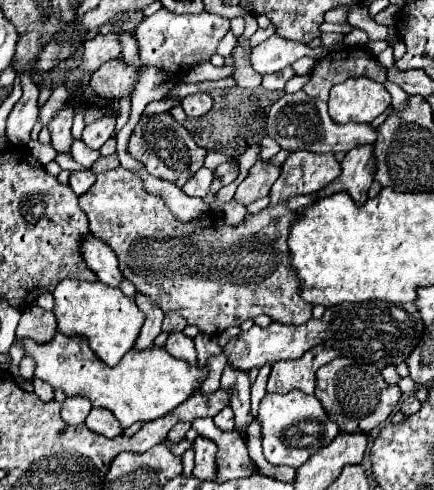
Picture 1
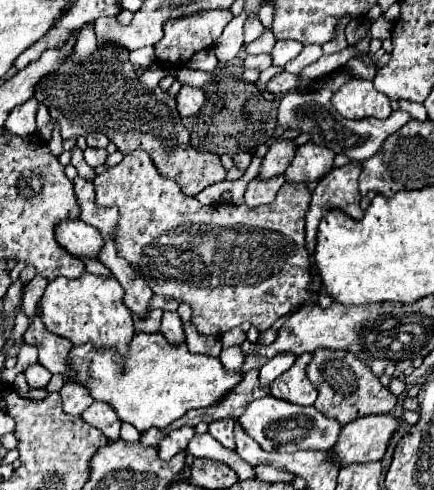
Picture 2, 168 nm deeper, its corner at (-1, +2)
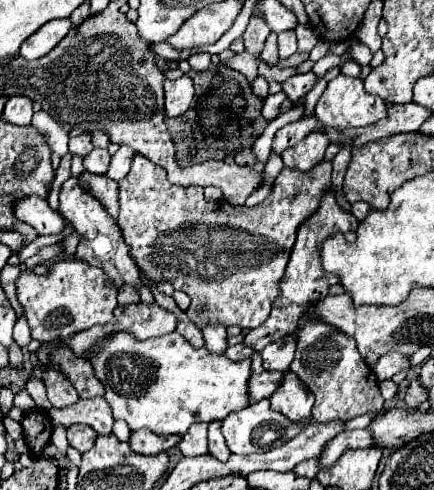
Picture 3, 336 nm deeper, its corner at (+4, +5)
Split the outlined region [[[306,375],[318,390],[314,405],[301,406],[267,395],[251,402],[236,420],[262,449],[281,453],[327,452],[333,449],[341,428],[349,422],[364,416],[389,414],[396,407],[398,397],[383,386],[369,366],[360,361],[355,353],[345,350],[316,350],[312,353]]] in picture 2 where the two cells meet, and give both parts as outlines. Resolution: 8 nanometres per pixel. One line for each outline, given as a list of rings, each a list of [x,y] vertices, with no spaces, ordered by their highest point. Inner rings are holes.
[[[316,350],[312,353],[306,375],[318,390],[318,397],[313,406],[319,410],[319,413],[335,419],[343,427],[364,416],[389,414],[396,407],[398,397],[392,394],[388,387],[383,386],[369,366],[360,361],[355,353],[345,350]]]
[[[272,395],[257,398],[248,405],[245,412],[236,420],[262,449],[268,452],[294,453],[298,451],[327,452],[333,449],[341,424],[333,418],[319,413],[315,406],[301,406],[280,400]]]

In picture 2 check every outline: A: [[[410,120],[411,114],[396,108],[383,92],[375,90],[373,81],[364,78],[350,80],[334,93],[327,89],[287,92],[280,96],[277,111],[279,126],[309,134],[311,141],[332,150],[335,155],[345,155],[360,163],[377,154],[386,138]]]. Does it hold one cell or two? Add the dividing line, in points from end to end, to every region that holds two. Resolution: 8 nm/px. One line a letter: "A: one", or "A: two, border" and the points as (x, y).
A: two, border (333, 93), (330, 97), (331, 105), (349, 119), (369, 116), (383, 119), (395, 107)

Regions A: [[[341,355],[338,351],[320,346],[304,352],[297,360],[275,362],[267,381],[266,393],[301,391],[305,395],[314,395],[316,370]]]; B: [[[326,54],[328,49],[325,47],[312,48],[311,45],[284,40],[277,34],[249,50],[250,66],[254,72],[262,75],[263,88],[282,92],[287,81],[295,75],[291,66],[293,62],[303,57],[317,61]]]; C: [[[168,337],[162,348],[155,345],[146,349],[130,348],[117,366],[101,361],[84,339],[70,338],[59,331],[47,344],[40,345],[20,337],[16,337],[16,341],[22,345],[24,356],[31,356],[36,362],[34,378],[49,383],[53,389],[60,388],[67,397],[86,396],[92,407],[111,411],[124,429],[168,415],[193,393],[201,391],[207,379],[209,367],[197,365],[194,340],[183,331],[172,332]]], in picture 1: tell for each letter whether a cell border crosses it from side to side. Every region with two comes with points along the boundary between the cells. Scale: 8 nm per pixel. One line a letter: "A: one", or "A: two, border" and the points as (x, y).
A: one
B: two, border (290, 66), (276, 71), (262, 75)
C: two, border (164, 346), (171, 355), (185, 359), (191, 364), (196, 364)

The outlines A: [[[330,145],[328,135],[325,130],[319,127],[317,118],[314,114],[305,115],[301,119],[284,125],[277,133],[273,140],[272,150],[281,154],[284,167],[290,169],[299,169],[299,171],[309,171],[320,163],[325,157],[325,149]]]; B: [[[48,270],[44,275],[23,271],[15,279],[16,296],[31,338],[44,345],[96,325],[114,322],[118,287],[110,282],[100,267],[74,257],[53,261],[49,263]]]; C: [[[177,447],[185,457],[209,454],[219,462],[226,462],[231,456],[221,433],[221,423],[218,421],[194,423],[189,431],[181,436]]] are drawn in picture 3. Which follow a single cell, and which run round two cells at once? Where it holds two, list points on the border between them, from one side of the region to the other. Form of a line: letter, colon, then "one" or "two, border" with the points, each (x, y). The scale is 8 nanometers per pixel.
A: two, border (318, 127), (315, 127), (295, 144), (279, 153)
B: one
C: two, border (208, 423), (207, 438), (208, 453)

